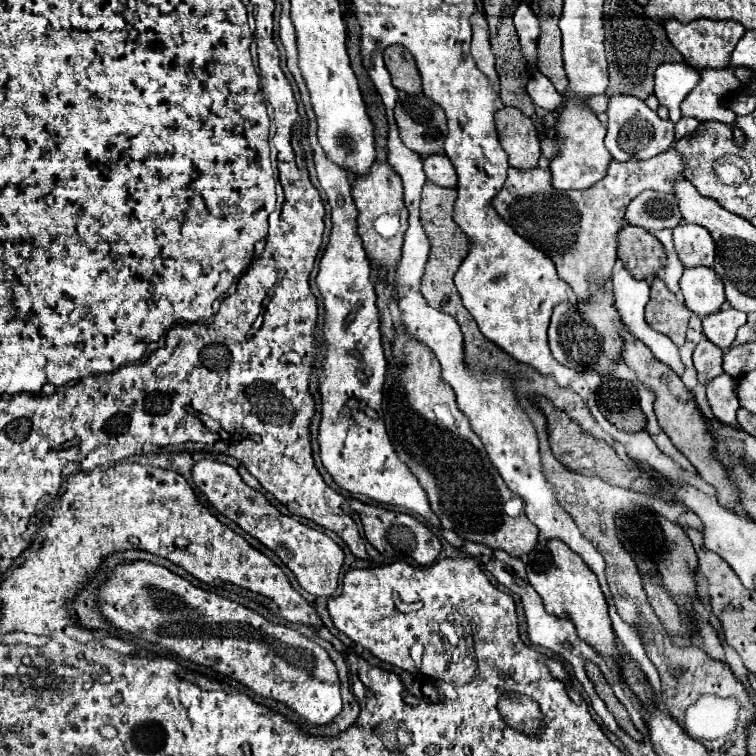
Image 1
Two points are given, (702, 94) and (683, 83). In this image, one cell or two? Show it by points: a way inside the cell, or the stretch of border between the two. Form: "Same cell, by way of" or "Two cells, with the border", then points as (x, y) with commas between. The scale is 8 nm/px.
Two cells, with the border (683, 117), (681, 114), (680, 105), (684, 98), (686, 98), (686, 96), (700, 83), (700, 71)

